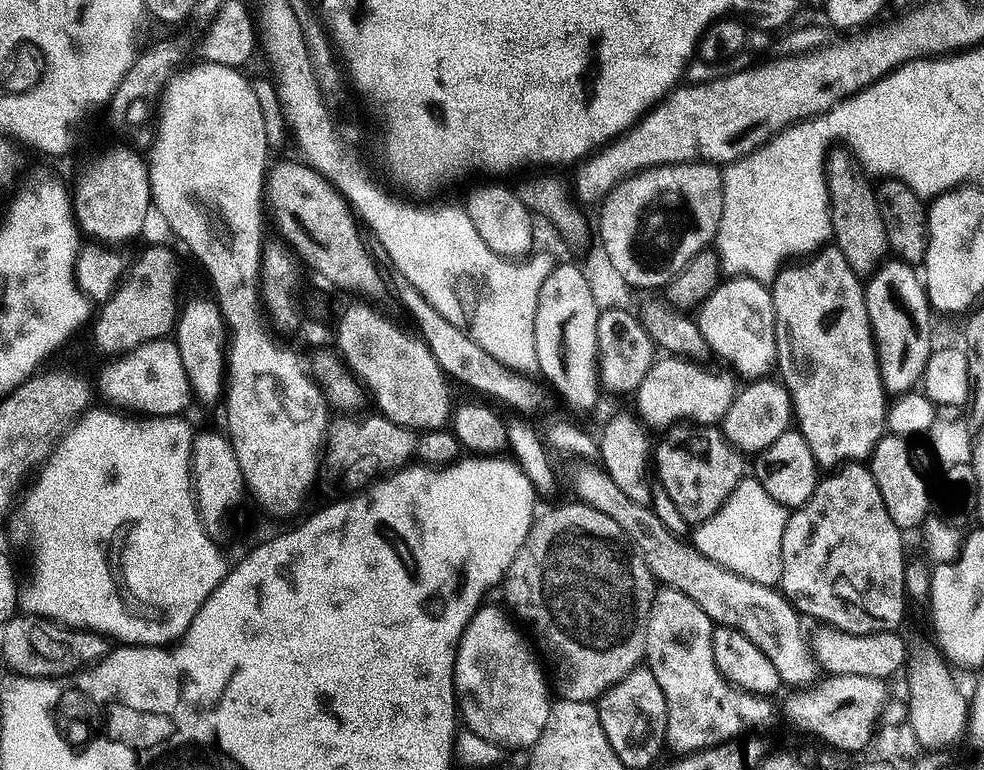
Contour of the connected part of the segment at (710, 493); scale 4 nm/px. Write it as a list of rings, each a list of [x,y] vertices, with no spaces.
[[[684,422],[667,429],[668,437],[654,448],[654,472],[660,475],[663,495],[674,502],[679,519],[699,526],[712,519],[745,480],[746,456],[727,440],[723,431],[692,427],[696,426]]]

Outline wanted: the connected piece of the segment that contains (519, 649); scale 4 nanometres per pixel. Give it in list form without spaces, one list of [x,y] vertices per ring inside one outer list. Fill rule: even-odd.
[[[481,607],[477,612],[464,631],[460,649],[456,652],[458,712],[463,723],[464,720],[468,723],[467,731],[499,745],[501,749],[531,750],[550,722],[554,703],[550,680],[517,621],[503,607],[488,607]]]

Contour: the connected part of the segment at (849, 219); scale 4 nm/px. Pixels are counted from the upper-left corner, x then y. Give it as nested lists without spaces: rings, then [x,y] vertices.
[[[829,151],[826,171],[828,196],[832,199],[832,235],[835,247],[840,248],[842,254],[846,254],[846,262],[850,262],[857,276],[871,277],[890,256],[882,210],[879,209],[879,200],[876,197],[877,189],[851,151]]]

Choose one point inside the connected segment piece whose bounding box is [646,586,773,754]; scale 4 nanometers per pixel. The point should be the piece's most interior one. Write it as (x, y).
(704, 709)

